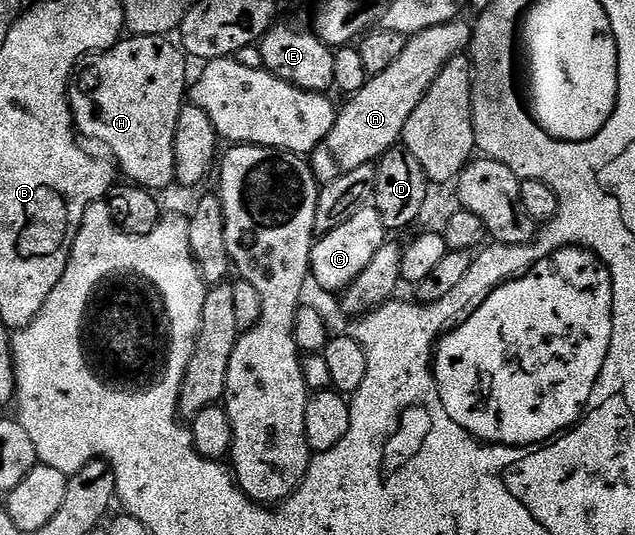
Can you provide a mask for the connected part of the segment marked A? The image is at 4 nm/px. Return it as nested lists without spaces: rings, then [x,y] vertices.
[[[457,19],[442,27],[430,27],[430,31],[422,31],[418,35],[408,38],[406,51],[402,51],[402,55],[388,70],[369,76],[366,87],[362,87],[362,91],[351,94],[345,100],[348,102],[342,105],[337,112],[336,122],[330,135],[326,135],[326,139],[321,145],[310,154],[312,174],[316,176],[321,186],[330,184],[334,179],[338,179],[358,167],[379,162],[386,150],[393,148],[403,138],[406,119],[410,119],[410,115],[414,115],[414,107],[418,107],[418,103],[422,103],[426,91],[430,91],[434,79],[438,79],[442,67],[446,67],[448,60],[461,56],[471,46],[473,32],[471,24],[468,26],[464,19]]]

